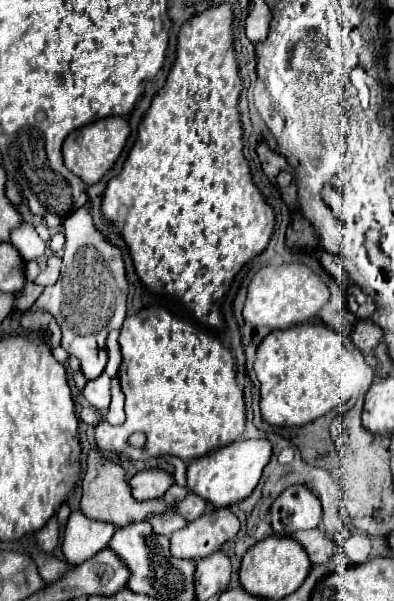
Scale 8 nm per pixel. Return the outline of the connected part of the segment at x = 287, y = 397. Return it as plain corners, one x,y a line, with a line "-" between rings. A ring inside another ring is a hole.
296,325
284,331
272,331
264,337
264,341
258,345
254,371
260,381
260,411
262,419
268,425
278,427
294,427
294,425
306,425
318,417
324,417
328,411
336,409
338,405
346,403
354,393
360,391
362,381
366,375
370,375
370,367
362,361
358,361
342,343
342,335
330,329
328,325

